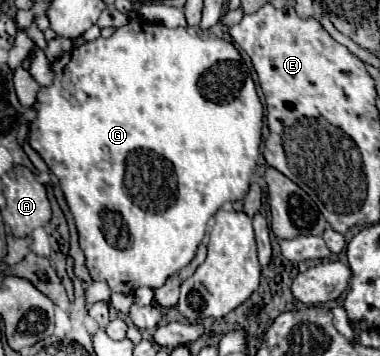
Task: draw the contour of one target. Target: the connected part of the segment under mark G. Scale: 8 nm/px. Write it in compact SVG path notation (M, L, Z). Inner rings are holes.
M142 16L132 18L128 24L118 28L110 38L98 38L94 42L86 42L78 48L72 48L70 52L66 52L62 58L54 62L52 70L54 70L52 86L40 88L36 98L38 116L30 126L30 146L44 158L50 172L58 178L60 188L66 194L66 202L70 206L70 212L74 216L74 222L80 234L80 246L86 254L86 266L90 270L90 276L94 280L108 282L112 292L132 294L140 286L160 288L174 272L184 268L194 258L196 248L204 238L206 224L216 214L216 210L224 202L236 202L248 194L250 170L254 172L256 160L260 156L262 112L264 112L262 102L256 94L254 80L250 78L248 68L232 42L226 42L214 36L200 38L198 34L188 32L186 28L170 30L162 24L146 22L142 20ZM190 196L196 196L198 208L194 208L194 202L190 202Z

